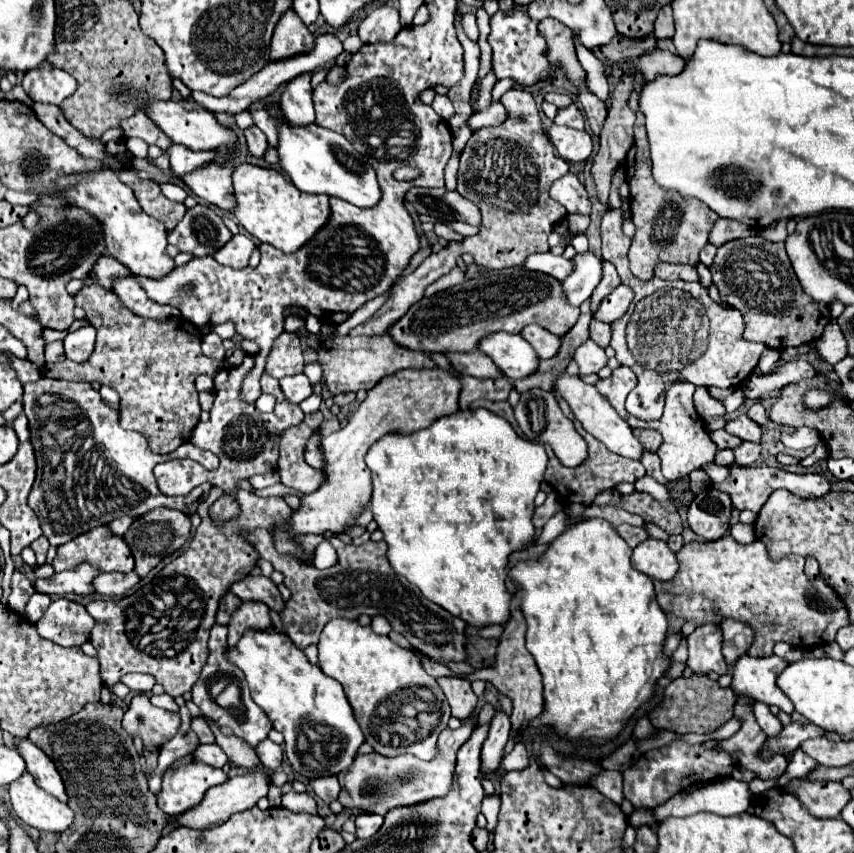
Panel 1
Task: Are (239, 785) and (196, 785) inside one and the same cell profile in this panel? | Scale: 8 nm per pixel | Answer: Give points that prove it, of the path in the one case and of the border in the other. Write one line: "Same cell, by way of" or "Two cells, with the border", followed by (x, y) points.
Two cells, with the border (168, 817), (178, 816), (185, 812), (185, 810), (197, 806), (205, 797), (209, 788), (226, 782), (228, 778)

